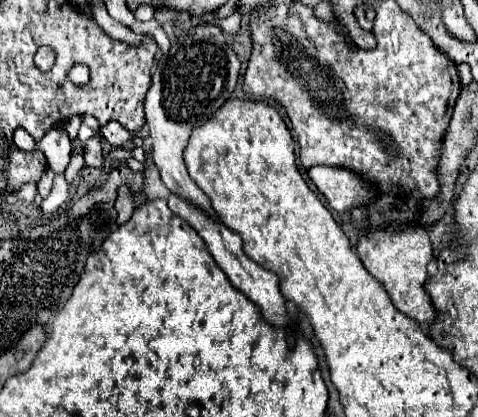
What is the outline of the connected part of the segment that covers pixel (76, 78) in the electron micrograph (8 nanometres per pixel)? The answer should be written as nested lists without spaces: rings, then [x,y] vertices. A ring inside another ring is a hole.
[[[76,64],[70,69],[68,78],[75,84],[87,84],[90,79],[89,68],[84,64]]]

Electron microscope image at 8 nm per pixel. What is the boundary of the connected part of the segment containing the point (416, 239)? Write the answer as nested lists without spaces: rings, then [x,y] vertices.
[[[407,226],[407,228],[383,228],[369,230],[361,236],[357,244],[359,258],[363,266],[385,286],[391,302],[397,310],[407,314],[417,322],[431,324],[437,318],[435,308],[431,306],[431,298],[425,292],[423,284],[427,280],[427,264],[433,258],[433,246],[423,226]]]

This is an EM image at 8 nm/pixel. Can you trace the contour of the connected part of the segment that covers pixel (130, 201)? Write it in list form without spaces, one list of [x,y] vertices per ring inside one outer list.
[[[125,184],[119,188],[119,194],[117,194],[117,224],[125,224],[131,216],[133,216],[133,210],[135,210],[135,196],[133,196],[133,190]]]

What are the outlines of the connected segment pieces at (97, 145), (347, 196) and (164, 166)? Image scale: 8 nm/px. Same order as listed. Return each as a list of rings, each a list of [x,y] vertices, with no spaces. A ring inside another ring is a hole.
[[[91,136],[85,142],[85,164],[93,168],[101,168],[103,152],[101,152],[101,136]]]
[[[313,166],[309,178],[337,212],[347,212],[351,206],[363,206],[371,202],[375,194],[359,180],[359,176],[345,168]]]
[[[183,36],[175,40],[167,52],[155,64],[151,76],[151,88],[145,96],[145,122],[149,124],[149,136],[153,140],[151,158],[161,172],[161,180],[165,186],[189,202],[197,204],[205,212],[215,216],[211,200],[205,192],[191,180],[185,162],[183,162],[183,148],[191,136],[191,130],[199,124],[205,124],[213,112],[231,98],[239,78],[239,60],[237,54],[229,44],[217,38],[195,40],[191,36]]]

